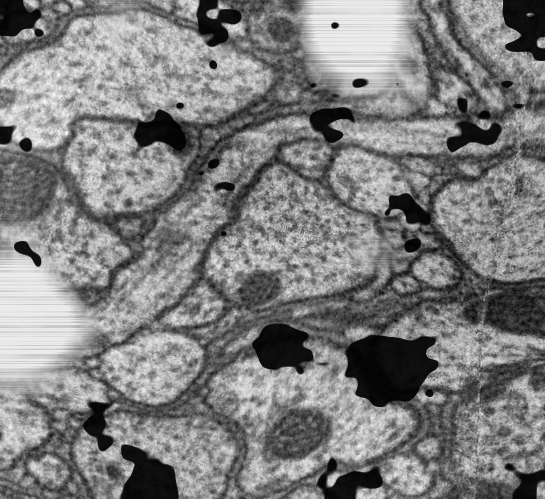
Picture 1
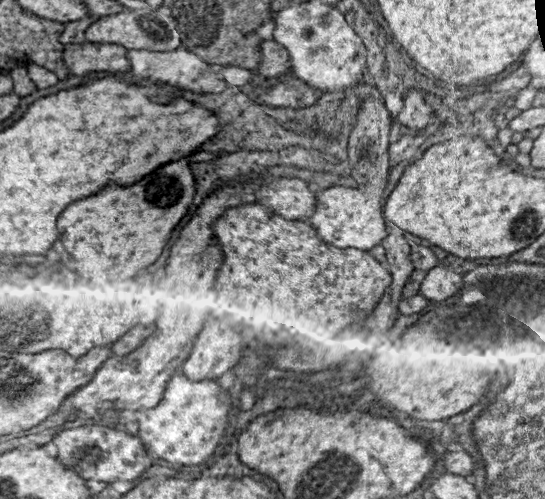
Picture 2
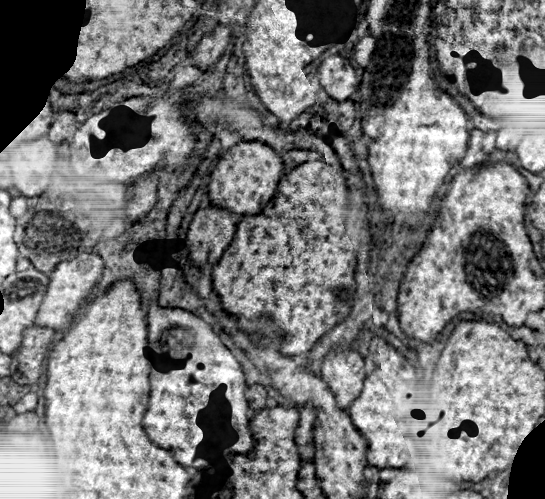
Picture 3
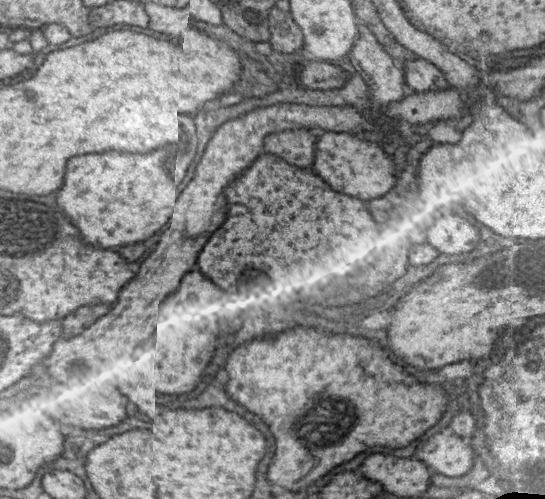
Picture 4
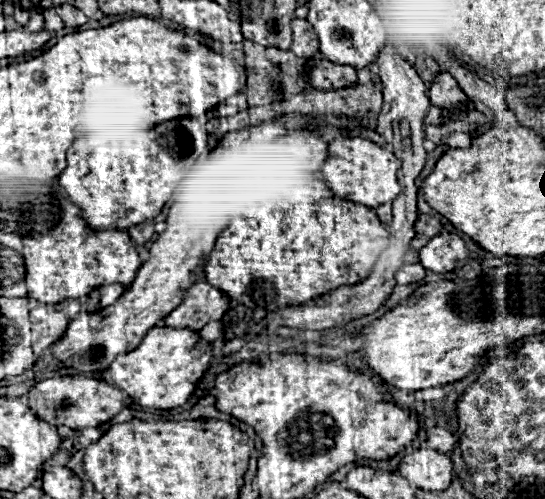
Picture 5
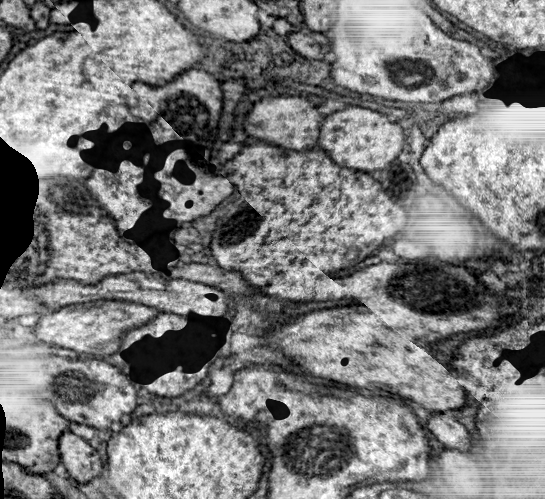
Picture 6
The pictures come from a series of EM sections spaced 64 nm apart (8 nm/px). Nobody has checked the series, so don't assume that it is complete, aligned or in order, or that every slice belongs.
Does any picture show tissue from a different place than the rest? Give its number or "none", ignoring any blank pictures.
none

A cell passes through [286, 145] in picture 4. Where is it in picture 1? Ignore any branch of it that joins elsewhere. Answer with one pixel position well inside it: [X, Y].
[311, 160]

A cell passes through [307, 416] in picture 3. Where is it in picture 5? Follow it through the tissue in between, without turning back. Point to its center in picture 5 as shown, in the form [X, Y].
[102, 297]

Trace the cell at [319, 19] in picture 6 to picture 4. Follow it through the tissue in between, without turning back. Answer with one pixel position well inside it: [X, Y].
[287, 37]

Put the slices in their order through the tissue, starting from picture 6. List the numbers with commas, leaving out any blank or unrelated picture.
6, 3, 2, 5, 4, 1

